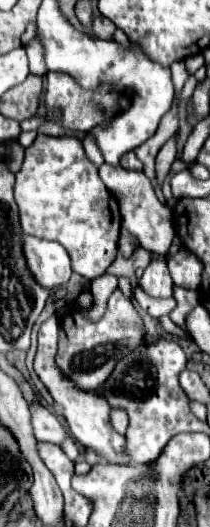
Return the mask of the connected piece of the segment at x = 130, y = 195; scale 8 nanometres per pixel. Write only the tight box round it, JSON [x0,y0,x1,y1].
[101,163,175,255]

